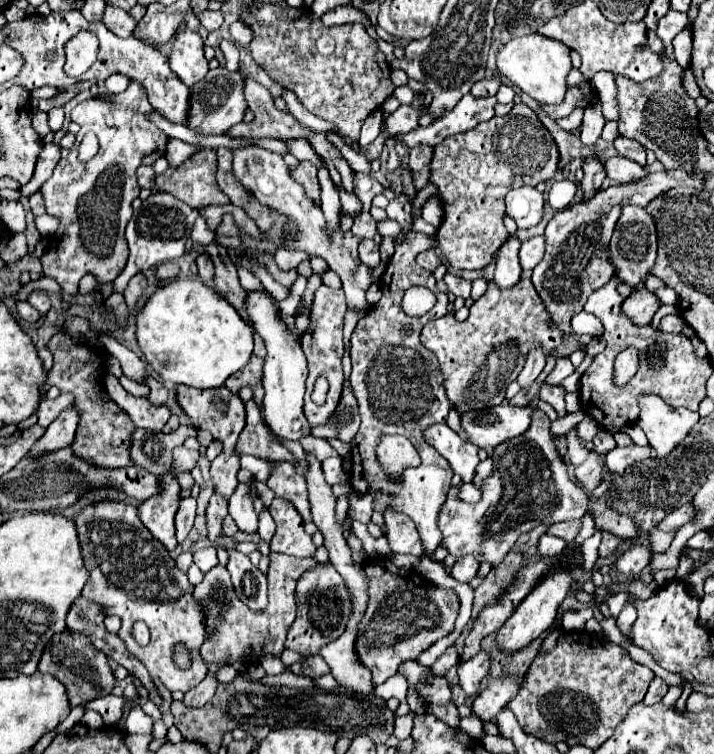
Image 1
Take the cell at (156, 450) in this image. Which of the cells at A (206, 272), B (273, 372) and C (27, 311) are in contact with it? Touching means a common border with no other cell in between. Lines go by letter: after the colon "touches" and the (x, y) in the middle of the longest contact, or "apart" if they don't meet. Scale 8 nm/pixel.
A: apart
B: apart
C: apart

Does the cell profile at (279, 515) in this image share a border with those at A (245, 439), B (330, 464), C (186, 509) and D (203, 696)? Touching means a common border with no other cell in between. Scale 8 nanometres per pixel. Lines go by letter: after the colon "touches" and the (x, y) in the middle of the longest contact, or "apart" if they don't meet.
A: apart
B: apart
C: apart
D: touches (292, 555)

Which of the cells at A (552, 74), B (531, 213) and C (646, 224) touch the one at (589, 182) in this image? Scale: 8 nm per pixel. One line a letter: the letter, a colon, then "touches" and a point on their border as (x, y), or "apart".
A: apart
B: apart
C: apart

